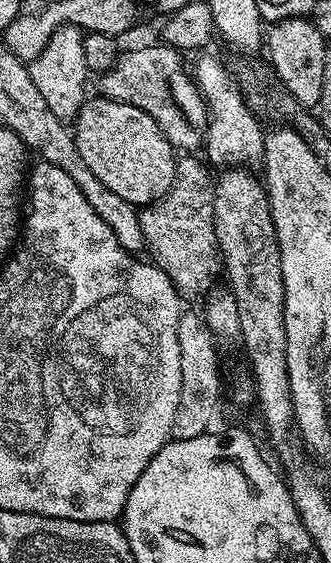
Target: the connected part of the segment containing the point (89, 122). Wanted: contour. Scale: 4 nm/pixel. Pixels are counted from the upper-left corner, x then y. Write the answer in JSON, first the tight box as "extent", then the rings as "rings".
{"extent":[72,97,176,205],"rings":[[[97,97],[91,101],[83,102],[77,118],[72,123],[72,136],[76,149],[96,177],[116,193],[116,197],[124,197],[124,201],[135,205],[154,203],[157,199],[167,195],[174,185],[174,164],[176,162],[176,148],[164,137],[164,133],[144,113],[144,109],[136,109],[131,103],[121,103],[115,99]]]}

